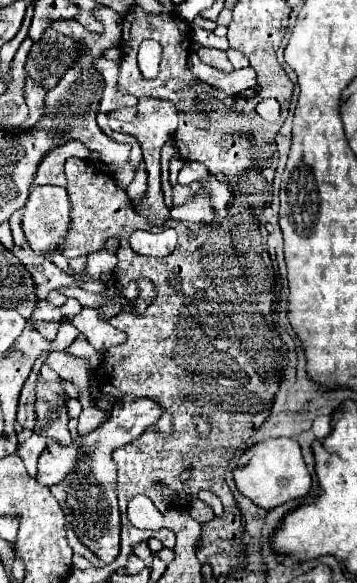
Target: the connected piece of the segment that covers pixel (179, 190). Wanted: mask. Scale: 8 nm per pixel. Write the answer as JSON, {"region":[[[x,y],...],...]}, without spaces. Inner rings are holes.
{"region":[[[191,183],[190,185],[185,186],[176,184],[176,186],[172,188],[172,198],[174,198],[174,204],[172,204],[172,206],[180,206],[180,204],[184,204],[188,198],[192,198],[192,196],[202,188],[202,185],[199,183]]]}

